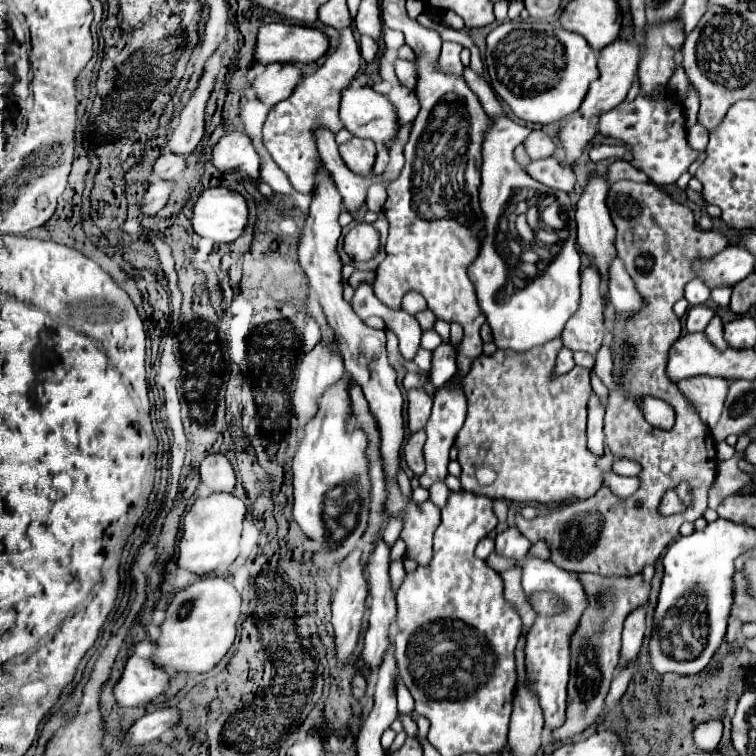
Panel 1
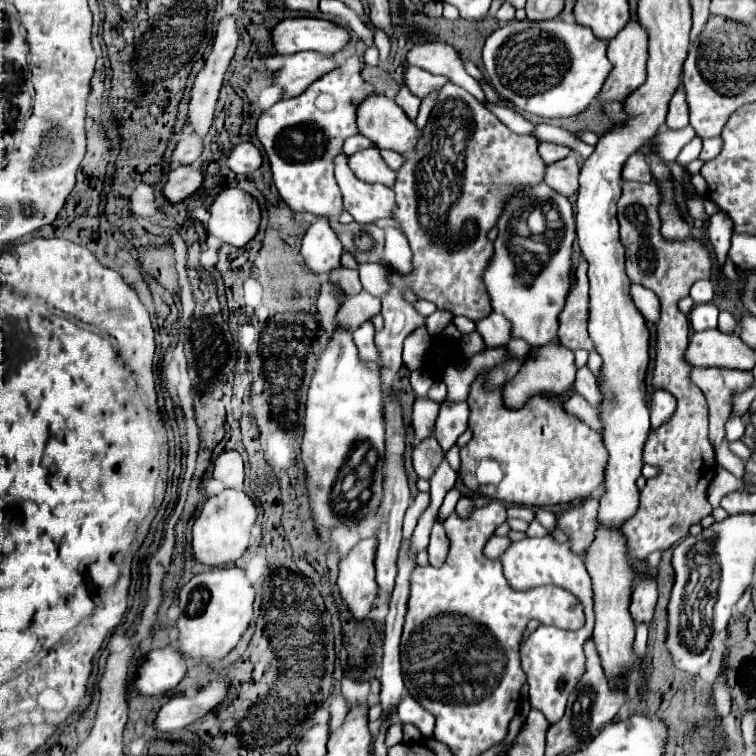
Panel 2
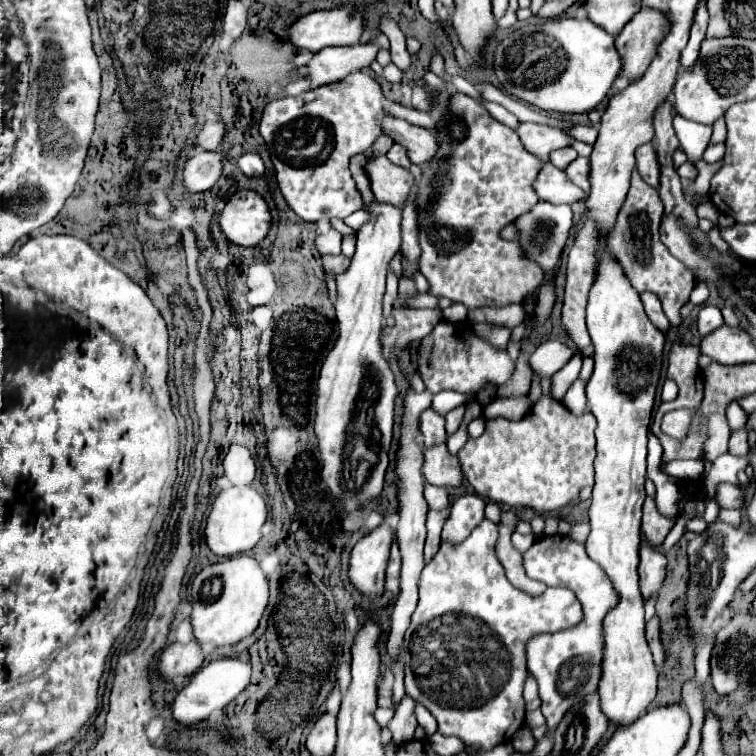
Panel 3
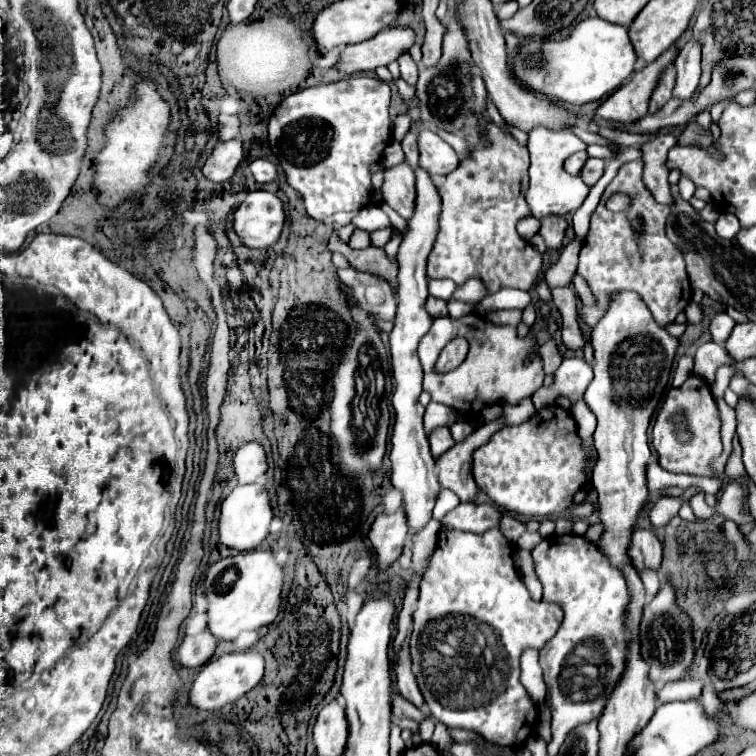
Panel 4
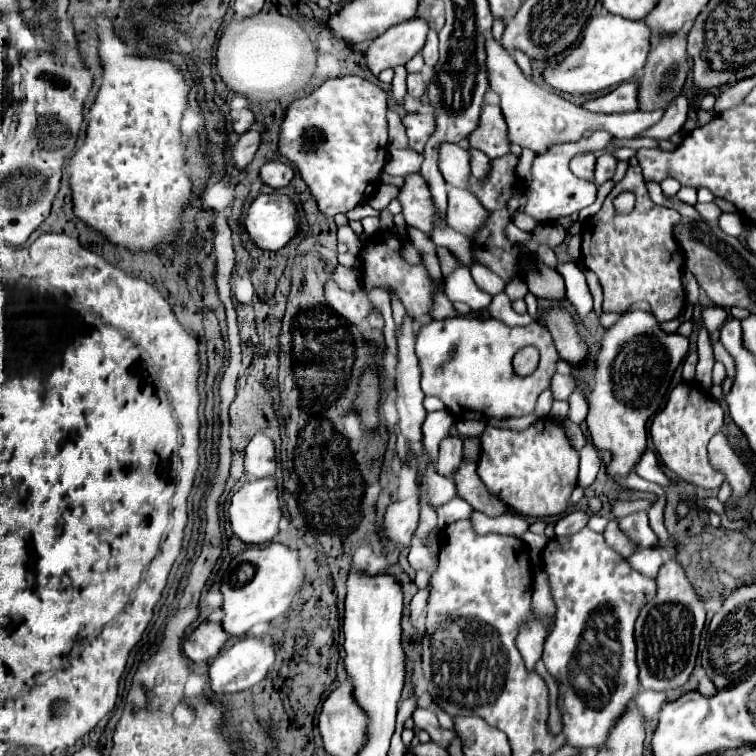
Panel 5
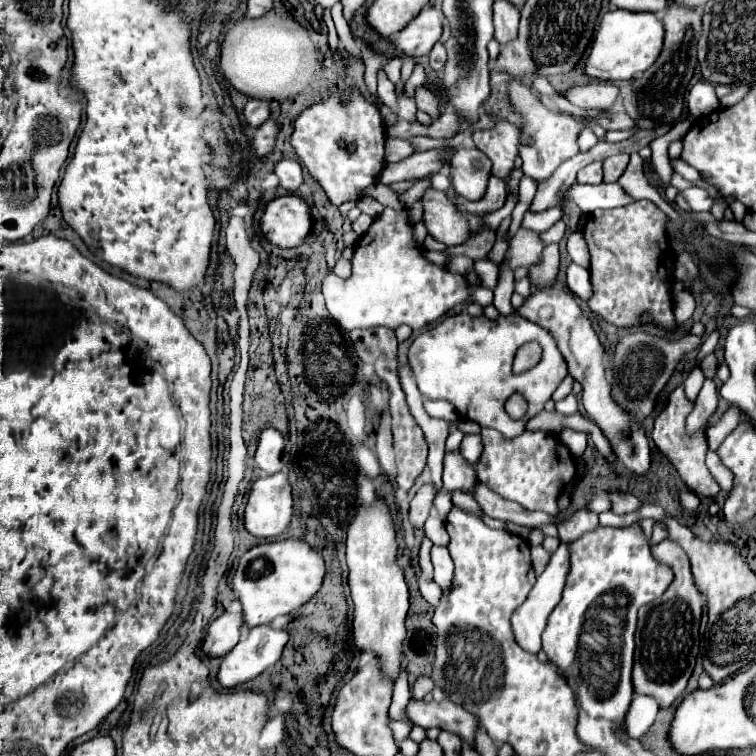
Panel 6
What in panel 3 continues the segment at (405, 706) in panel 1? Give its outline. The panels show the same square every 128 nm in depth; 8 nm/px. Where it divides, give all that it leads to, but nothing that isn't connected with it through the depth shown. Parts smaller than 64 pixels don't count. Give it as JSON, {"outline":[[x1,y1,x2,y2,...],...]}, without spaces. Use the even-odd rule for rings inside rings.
{"outline":[[418,704,416,706,416,716,418,716,418,724,424,728,426,736,432,736,436,732,436,720,430,716,430,712,422,704]]}

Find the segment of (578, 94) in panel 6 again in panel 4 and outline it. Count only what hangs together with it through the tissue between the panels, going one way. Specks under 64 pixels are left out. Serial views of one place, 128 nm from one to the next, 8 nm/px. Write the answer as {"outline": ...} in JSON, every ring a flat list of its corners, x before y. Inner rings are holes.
{"outline":[[672,46,658,56,656,62,648,64,644,70,636,72,626,84,612,92,598,108,596,114,614,122,634,122,648,114,648,100,656,88,660,72,676,58,676,48]]}

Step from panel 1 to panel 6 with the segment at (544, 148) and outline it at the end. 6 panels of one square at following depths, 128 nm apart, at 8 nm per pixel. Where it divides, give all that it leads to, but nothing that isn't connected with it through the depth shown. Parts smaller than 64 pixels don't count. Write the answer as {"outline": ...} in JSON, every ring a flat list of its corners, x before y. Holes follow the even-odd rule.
{"outline":[[592,162,584,166,578,172,578,182,580,184,600,184,602,182,602,162]]}

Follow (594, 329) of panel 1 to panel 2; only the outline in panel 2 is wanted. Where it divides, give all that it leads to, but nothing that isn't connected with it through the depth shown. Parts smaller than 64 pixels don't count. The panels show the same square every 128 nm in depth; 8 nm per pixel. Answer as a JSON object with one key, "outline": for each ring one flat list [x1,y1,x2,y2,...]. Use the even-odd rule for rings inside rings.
{"outline":[[576,268,574,272,574,286,568,294,566,306,560,314,560,330,558,340,562,346,570,350,592,350,594,344,588,336,588,268],[580,342,580,346,578,346]]}

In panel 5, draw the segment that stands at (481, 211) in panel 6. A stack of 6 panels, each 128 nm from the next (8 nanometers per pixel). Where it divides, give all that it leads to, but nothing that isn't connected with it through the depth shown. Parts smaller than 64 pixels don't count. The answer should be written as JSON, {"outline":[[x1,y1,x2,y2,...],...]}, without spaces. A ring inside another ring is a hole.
{"outline":[[474,148,469,149,471,155,470,168,471,175,476,178,476,180,484,180,484,172,488,172,488,164,490,164,490,158,476,150]]}

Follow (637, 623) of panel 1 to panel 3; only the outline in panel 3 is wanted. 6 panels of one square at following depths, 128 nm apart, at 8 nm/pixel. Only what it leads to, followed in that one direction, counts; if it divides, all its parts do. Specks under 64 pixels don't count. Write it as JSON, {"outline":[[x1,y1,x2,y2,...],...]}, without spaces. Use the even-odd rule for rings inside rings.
{"outline":[[642,544,638,574,640,574,640,590,644,594,644,600,648,600,652,594,656,594,660,590,660,586,664,582,666,556,658,548,654,548,650,544]]}

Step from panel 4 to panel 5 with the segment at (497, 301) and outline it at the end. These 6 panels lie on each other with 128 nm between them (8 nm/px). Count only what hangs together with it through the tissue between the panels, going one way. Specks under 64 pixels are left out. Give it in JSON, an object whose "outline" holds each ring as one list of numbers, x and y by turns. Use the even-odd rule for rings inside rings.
{"outline":[[510,280,506,284,504,292,510,296,510,300,516,300,516,298,524,298,524,294,528,292,528,288,526,288,524,280]]}

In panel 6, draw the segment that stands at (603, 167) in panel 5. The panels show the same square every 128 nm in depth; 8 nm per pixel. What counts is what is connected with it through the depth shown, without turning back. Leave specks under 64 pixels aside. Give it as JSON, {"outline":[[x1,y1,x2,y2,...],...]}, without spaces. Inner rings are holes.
{"outline":[[614,154,604,160,604,182,616,182,628,166,628,154]]}

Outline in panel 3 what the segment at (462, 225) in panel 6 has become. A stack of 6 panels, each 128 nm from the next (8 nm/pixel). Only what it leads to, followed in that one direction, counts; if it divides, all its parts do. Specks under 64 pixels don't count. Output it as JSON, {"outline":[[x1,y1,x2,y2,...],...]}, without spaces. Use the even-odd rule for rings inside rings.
{"outline":[[374,156,366,170,372,182,372,192,380,202,396,204,398,208,406,202,414,186,414,176,406,168,392,164,386,156]]}

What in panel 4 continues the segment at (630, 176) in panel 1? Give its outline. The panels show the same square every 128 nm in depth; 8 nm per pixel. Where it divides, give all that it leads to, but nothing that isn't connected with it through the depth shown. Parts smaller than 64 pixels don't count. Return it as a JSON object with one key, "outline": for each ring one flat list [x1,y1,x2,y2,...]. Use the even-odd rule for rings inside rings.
{"outline":[[660,132,656,140,642,146,644,150,644,184,654,196,656,202,672,206,672,190,668,184,668,170,664,170,664,160,670,148,674,148,678,142,676,134]]}

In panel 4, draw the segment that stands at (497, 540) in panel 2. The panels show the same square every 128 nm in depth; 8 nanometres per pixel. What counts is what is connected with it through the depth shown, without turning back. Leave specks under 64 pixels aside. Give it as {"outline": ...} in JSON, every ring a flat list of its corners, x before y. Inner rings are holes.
{"outline":[[524,532,520,538,518,538,518,546,520,548,524,548,524,550,532,550,536,544,540,544,540,540,542,540,542,536,538,534,538,532]]}

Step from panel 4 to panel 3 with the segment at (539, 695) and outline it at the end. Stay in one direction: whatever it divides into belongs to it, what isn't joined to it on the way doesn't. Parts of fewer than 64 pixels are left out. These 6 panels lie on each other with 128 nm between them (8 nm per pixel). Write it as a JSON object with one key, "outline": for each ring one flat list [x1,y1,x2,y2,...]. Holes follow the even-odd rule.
{"outline":[[528,672,526,682,524,682,524,700,526,700,526,710,532,712,536,708,540,708,540,696,538,696,538,684,534,680,534,676]]}

